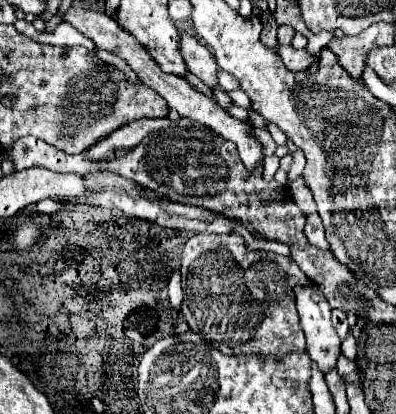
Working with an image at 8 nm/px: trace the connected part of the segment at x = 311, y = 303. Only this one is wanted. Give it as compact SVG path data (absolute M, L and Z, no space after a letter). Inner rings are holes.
M316 284L296 286L294 294L300 326L306 336L306 352L322 372L328 372L336 366L340 354L340 338L330 322L332 308Z

